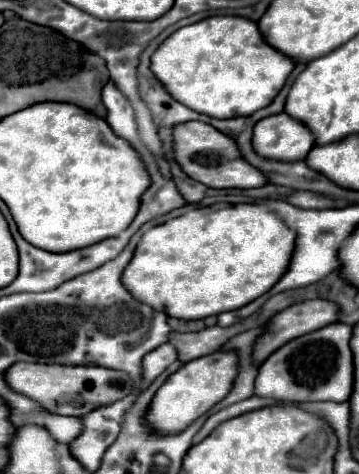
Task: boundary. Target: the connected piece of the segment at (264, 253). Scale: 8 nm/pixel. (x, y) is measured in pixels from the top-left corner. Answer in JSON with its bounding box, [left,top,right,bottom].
[121,203,295,319]

